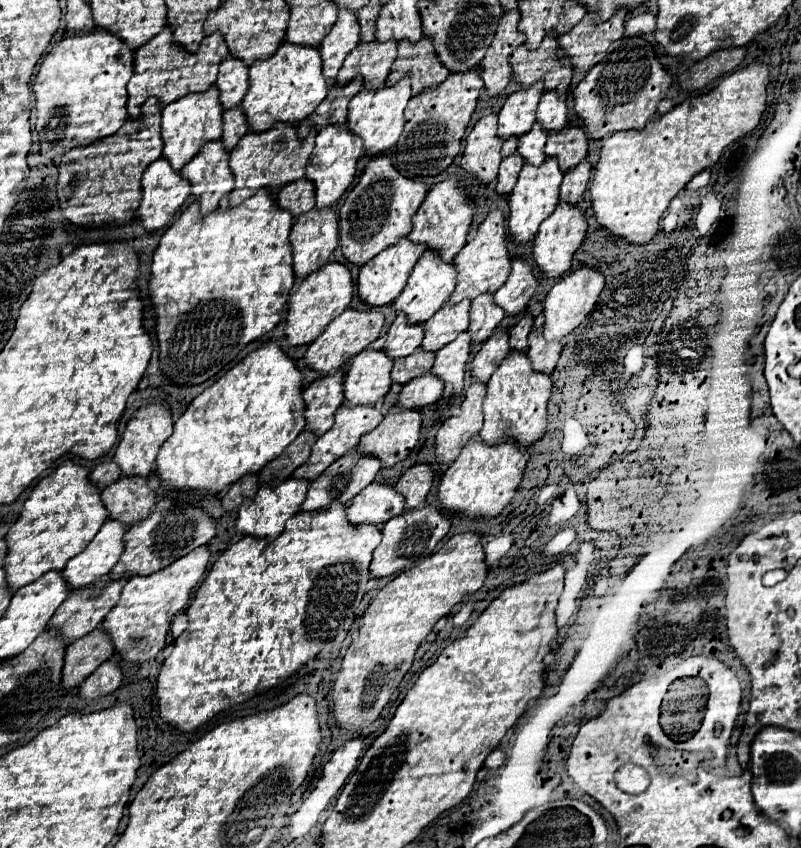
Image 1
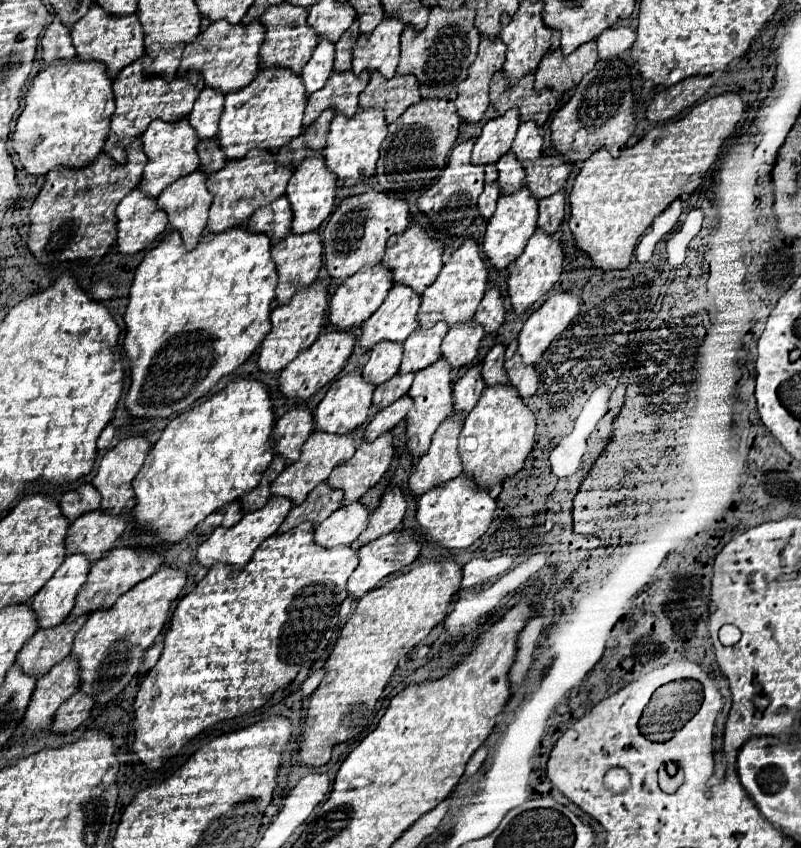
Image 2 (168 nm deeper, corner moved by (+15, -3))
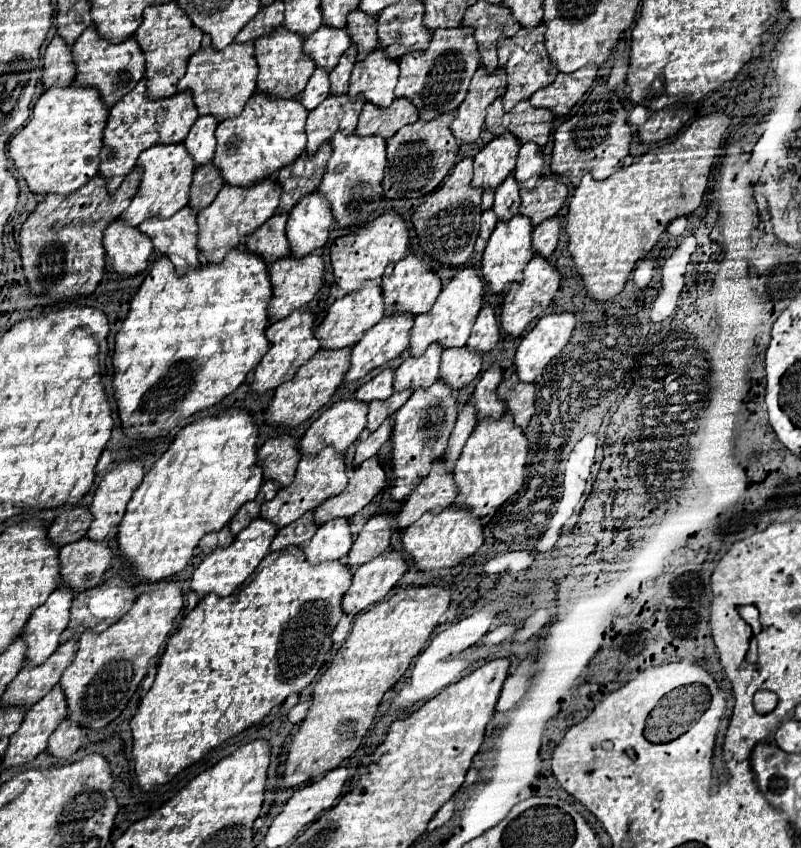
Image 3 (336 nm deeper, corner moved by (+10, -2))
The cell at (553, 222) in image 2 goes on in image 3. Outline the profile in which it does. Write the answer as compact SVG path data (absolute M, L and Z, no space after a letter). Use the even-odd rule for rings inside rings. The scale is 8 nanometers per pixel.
M552 216L540 222L534 232L532 232L532 248L534 252L542 256L550 256L558 244L558 234L560 234L560 218Z

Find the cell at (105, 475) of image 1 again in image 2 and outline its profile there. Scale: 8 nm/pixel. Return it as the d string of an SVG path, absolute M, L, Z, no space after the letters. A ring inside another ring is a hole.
M83 485L75 491L69 491L61 497L59 501L59 509L63 513L63 517L69 519L69 523L73 523L75 519L79 519L81 515L97 509L101 503L101 497L97 493L95 487L91 485Z

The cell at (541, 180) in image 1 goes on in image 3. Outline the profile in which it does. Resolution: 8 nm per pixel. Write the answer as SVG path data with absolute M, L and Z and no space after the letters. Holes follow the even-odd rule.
M516 214L510 220L498 220L498 224L496 224L488 244L486 244L484 256L482 256L482 266L480 266L482 276L488 282L492 292L502 292L508 284L520 280L522 270L530 262L530 258L532 258L532 224L530 224L530 218Z

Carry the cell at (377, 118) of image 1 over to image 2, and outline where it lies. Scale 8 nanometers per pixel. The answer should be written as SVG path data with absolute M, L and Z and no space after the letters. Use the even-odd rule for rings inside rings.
M379 109L359 111L353 117L335 115L327 137L327 147L323 149L323 157L325 157L325 167L337 175L341 183L339 187L353 187L375 175L375 163L379 159L379 149L385 135L387 135L387 123L383 111Z

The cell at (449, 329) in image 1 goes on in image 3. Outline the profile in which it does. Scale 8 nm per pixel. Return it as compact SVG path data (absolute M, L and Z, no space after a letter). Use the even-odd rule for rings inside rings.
M438 342L430 344L426 352L418 358L406 356L404 362L396 368L394 376L394 390L406 390L406 388L428 388L432 386L440 376L440 354L442 346Z

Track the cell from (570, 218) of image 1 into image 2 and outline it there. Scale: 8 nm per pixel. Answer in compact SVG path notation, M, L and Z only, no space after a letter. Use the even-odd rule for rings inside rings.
M537 229L535 235L529 239L525 251L519 255L519 259L509 269L509 281L507 281L509 289L507 291L509 291L509 299L511 299L511 307L513 307L511 311L515 315L523 315L525 311L529 311L537 301L543 299L545 293L549 293L553 289L553 285L559 281L561 273L563 273L561 243Z

